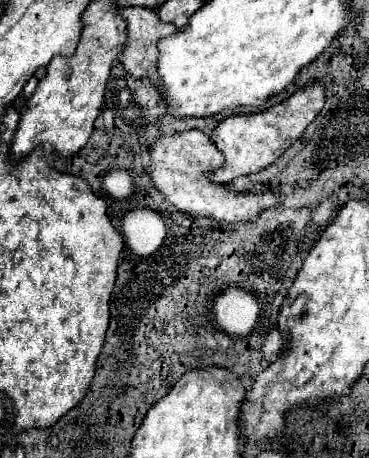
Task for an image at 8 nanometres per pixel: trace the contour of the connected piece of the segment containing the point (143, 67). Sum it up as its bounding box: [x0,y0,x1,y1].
[121,8,177,88]

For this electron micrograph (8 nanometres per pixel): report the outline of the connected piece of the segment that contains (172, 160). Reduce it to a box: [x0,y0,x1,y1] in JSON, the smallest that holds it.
[149,130,279,222]

